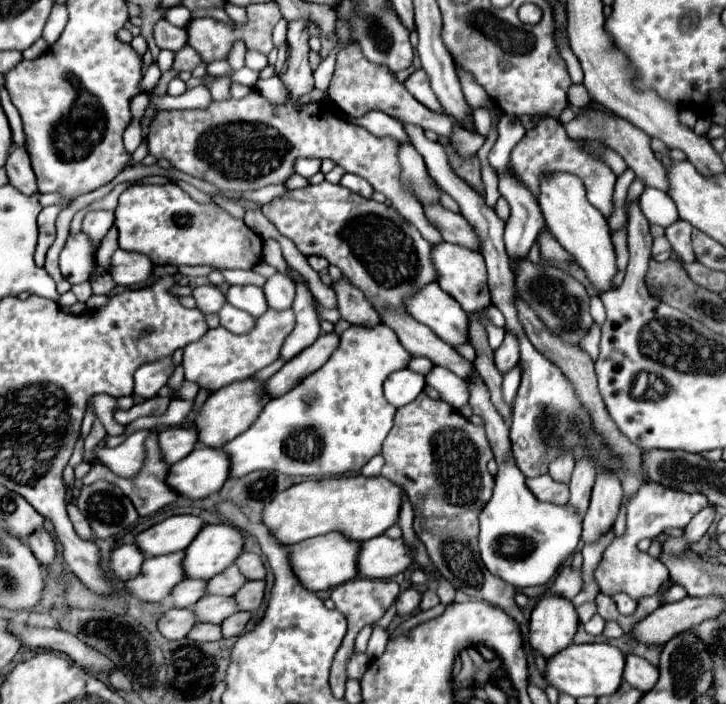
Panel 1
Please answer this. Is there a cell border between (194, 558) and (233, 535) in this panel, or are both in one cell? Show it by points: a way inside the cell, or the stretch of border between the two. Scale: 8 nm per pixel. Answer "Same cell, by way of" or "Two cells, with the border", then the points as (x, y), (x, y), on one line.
Same cell, by way of (213, 548)

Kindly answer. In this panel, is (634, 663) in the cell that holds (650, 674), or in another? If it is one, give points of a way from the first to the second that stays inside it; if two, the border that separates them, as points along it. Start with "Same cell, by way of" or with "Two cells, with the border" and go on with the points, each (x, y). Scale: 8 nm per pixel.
Same cell, by way of (641, 663)

